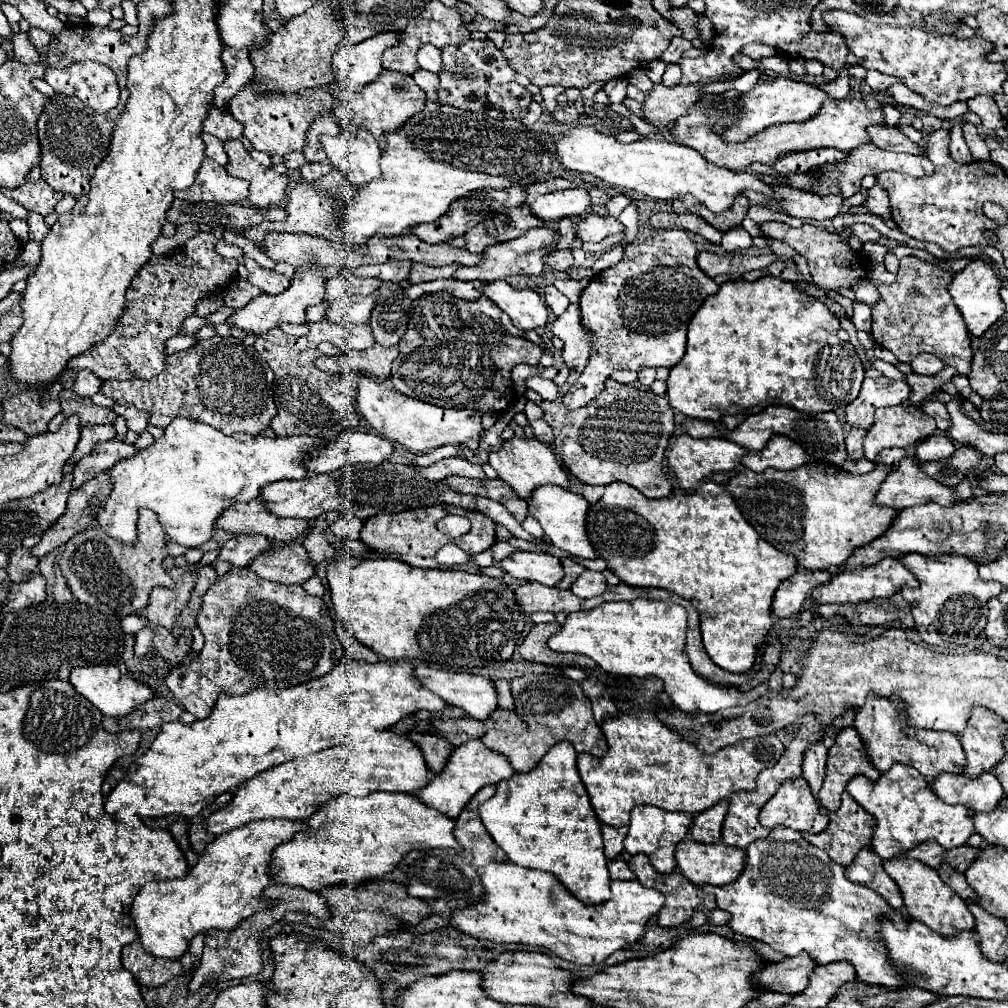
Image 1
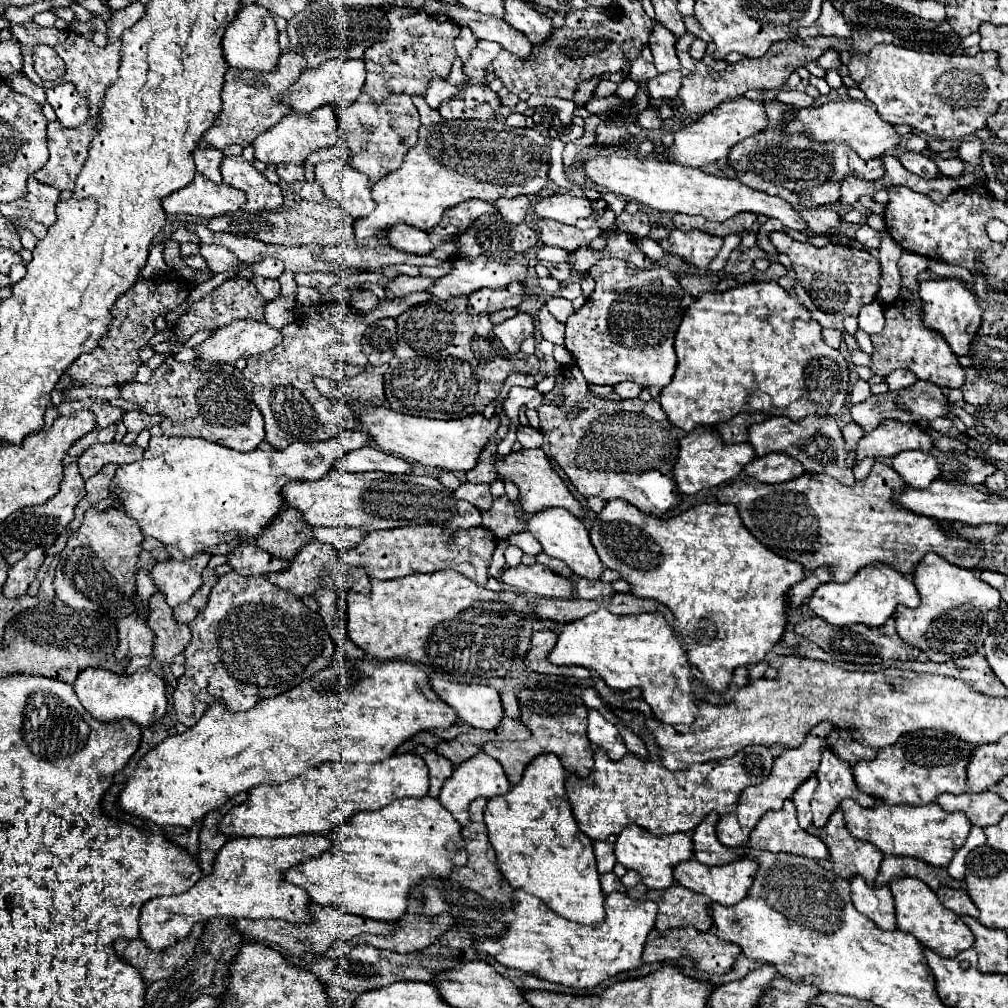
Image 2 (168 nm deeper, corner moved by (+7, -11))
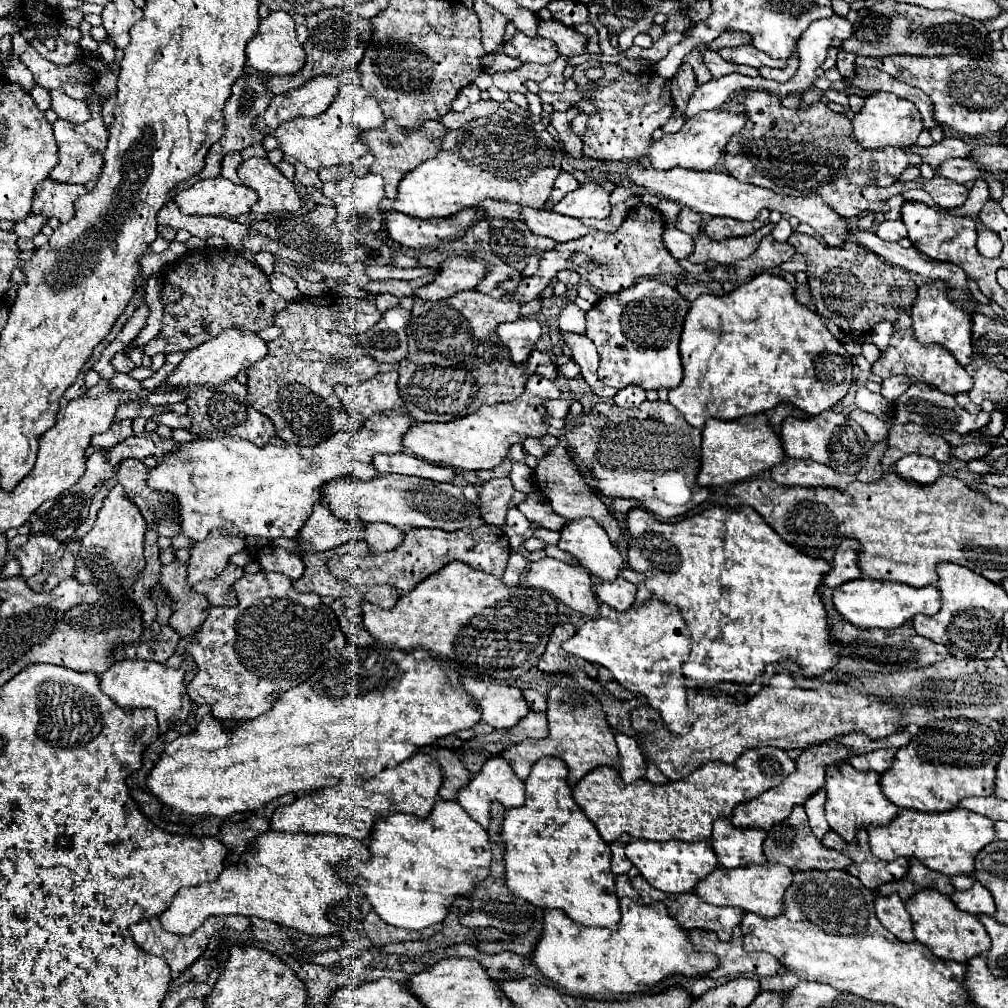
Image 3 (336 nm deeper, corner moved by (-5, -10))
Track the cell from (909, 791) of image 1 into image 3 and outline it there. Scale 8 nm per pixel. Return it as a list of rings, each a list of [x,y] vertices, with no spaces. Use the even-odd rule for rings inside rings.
[[[903,808],[899,810],[899,816],[889,826],[881,826],[881,828],[871,826],[867,828],[867,832],[869,832],[871,852],[879,860],[893,862],[897,858],[917,858],[927,868],[943,872],[947,876],[955,876],[955,874],[971,876],[975,870],[975,854],[979,854],[981,848],[985,848],[989,842],[997,838],[993,820],[963,808],[951,812],[939,812],[939,814],[915,812]]]

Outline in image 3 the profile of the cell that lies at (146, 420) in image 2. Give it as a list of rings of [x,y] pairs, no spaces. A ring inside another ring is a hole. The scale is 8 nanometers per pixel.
[[[165,412],[165,414],[161,414],[161,416],[155,416],[153,420],[155,420],[157,424],[165,424],[165,426],[169,426],[169,428],[185,428],[185,430],[191,428],[191,418],[189,418],[187,414],[179,416],[179,414],[175,414],[175,412]]]

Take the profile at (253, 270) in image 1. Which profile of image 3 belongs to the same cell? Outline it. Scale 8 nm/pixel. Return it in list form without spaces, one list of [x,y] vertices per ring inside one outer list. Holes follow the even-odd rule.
[[[273,272],[269,276],[269,282],[271,282],[271,288],[281,296],[285,298],[287,302],[295,302],[301,298],[301,292],[297,290],[297,284],[293,278],[285,276],[285,274],[279,274],[279,272]]]

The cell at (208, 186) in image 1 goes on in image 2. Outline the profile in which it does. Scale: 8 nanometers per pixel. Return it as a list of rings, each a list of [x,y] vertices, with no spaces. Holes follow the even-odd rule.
[[[197,175],[187,187],[175,191],[173,195],[163,199],[163,209],[169,215],[193,215],[193,217],[217,217],[231,211],[237,211],[245,203],[245,193],[233,189],[229,185],[215,185],[205,179],[205,175]]]

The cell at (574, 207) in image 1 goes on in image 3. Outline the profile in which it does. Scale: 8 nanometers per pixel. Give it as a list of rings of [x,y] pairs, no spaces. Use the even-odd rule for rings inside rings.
[[[589,182],[569,192],[553,210],[571,218],[607,218],[611,214],[609,192],[597,182]]]

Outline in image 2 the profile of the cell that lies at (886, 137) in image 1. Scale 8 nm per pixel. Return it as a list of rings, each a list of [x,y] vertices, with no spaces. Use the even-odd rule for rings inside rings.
[[[905,149],[905,151],[901,151],[897,155],[897,159],[903,163],[903,167],[907,171],[911,171],[911,173],[923,177],[923,179],[933,179],[939,173],[937,165],[931,159],[927,159],[925,155],[921,155],[921,153],[911,153],[911,151]]]

